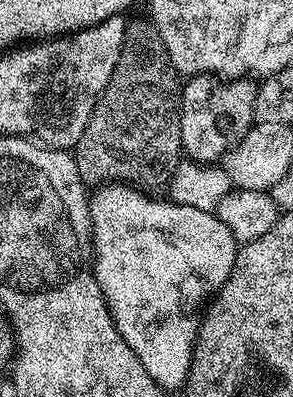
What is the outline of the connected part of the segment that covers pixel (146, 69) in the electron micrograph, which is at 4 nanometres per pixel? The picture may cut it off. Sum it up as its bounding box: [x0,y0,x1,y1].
[73,18,184,192]

